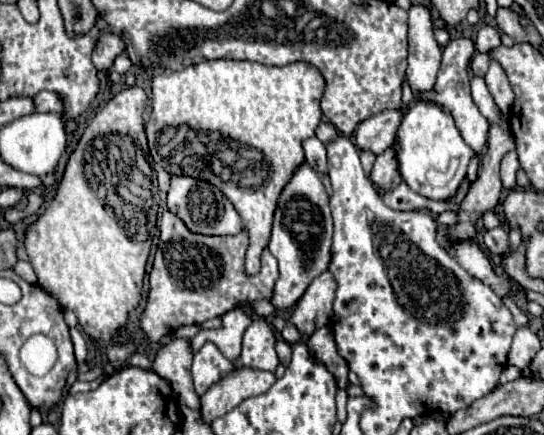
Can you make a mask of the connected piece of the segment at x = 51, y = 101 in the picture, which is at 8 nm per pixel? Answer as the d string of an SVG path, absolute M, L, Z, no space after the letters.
M39 92L35 96L35 104L37 104L37 112L57 112L61 114L63 112L63 100L55 94L55 92Z

